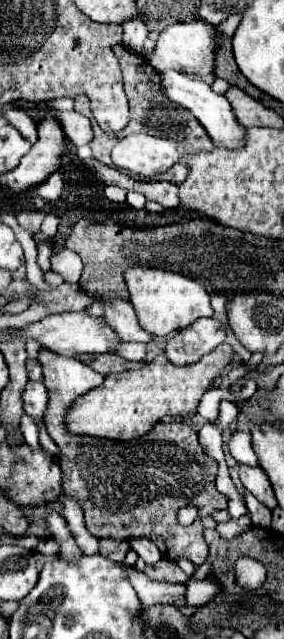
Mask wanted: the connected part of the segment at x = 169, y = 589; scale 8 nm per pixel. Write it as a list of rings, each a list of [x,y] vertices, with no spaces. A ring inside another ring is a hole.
[[[122,565],[122,569],[144,605],[158,605],[158,603],[160,605],[184,605],[184,593],[186,593],[184,585],[154,581],[146,577],[144,573],[136,571],[134,567]]]

